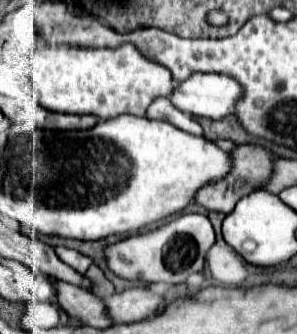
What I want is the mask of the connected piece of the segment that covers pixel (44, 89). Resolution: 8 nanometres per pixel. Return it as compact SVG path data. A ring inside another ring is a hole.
M124 43L118 49L82 49L82 47L66 47L66 45L42 45L36 53L36 69L32 73L32 85L40 93L40 105L44 109L56 113L80 113L80 115L96 115L98 119L114 119L122 113L146 115L148 105L156 97L168 97L174 91L172 73L146 59L134 45Z

